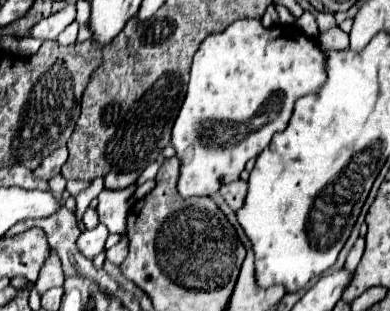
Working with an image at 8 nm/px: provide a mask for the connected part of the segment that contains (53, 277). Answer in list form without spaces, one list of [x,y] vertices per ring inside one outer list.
[[[50,252],[50,256],[48,256],[46,264],[42,266],[40,276],[38,276],[38,280],[36,280],[34,286],[36,286],[38,294],[44,294],[44,292],[48,292],[50,288],[54,288],[54,286],[62,286],[62,284],[64,284],[64,276],[62,276],[60,260],[56,258],[54,252]]]

